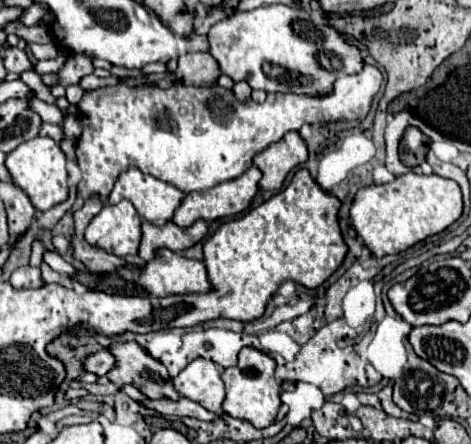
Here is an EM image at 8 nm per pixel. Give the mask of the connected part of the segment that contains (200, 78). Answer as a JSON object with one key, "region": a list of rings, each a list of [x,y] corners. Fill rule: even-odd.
{"region":[[[185,54],[179,58],[175,76],[187,86],[211,86],[221,76],[221,68],[211,54]]]}

